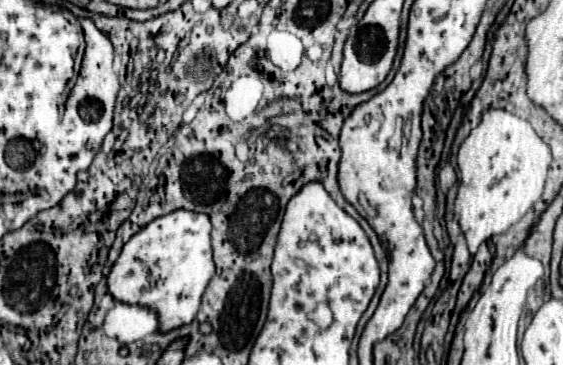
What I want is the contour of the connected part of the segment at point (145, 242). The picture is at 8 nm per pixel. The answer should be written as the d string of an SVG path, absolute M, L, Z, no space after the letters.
M173 211L151 221L123 245L107 279L115 301L149 307L159 315L159 331L167 333L195 319L207 283L215 275L211 257L211 221L203 213Z

